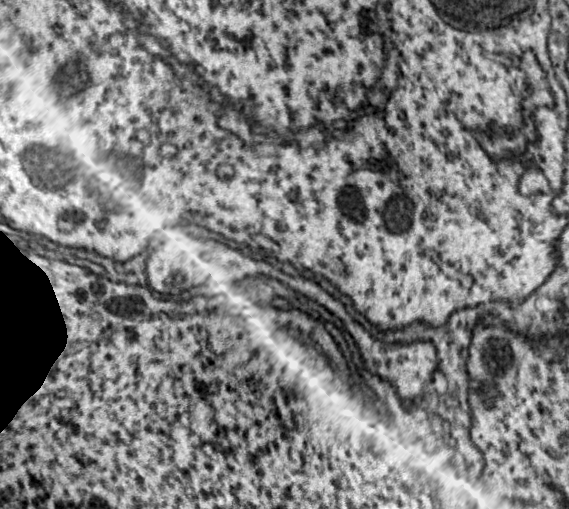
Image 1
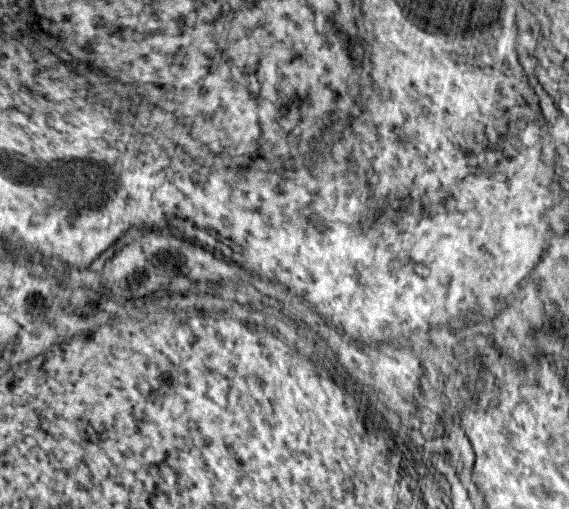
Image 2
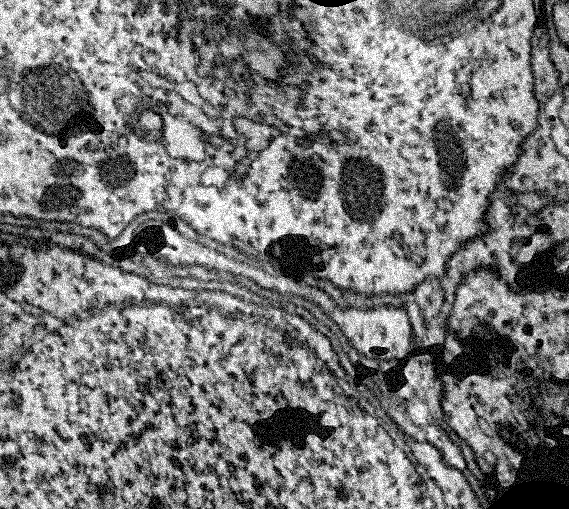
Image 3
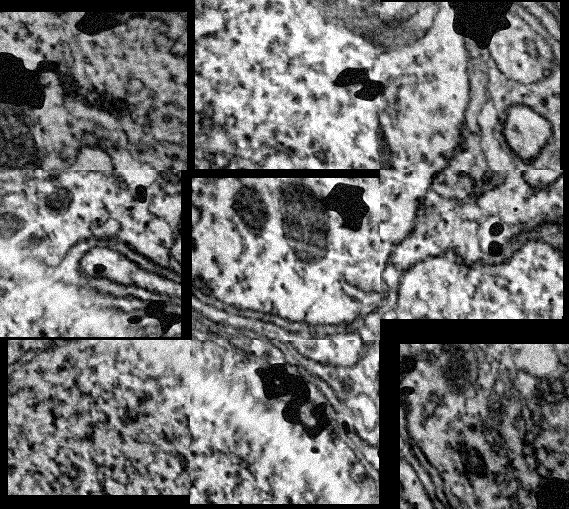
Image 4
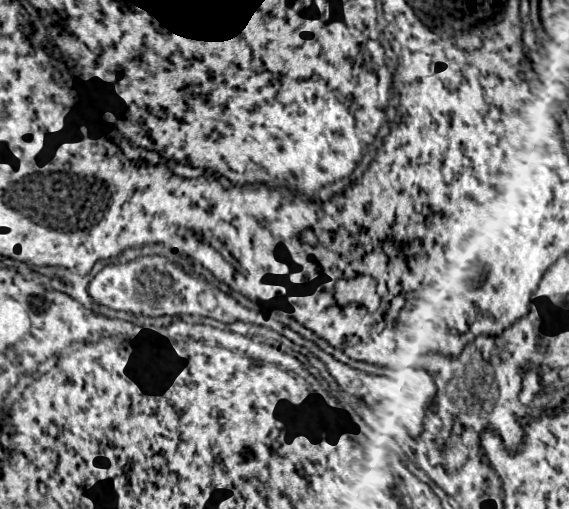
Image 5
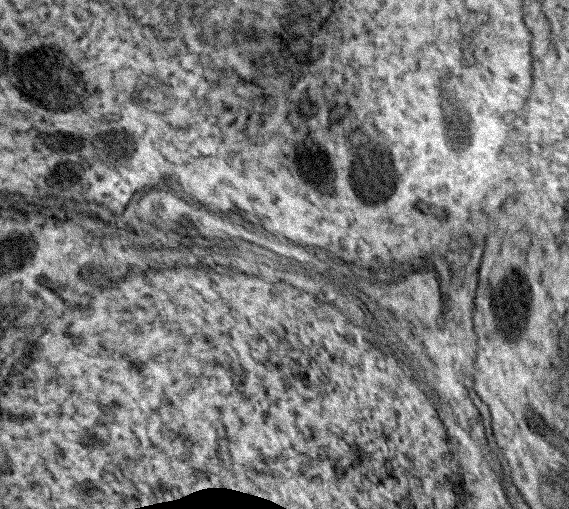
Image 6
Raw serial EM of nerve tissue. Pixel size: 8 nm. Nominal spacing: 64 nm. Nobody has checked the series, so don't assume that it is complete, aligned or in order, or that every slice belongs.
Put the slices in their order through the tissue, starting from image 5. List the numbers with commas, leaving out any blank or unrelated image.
5, 2, 1, 6, 3, 4

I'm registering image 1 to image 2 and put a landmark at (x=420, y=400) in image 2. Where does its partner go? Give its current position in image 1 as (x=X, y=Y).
(x=432, y=405)

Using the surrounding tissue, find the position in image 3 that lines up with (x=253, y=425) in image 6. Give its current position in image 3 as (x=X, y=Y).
(x=205, y=463)

